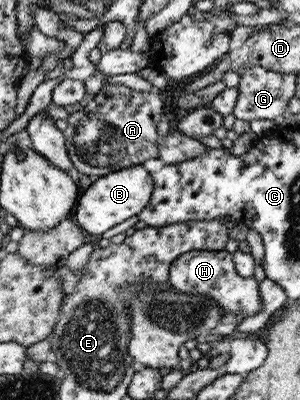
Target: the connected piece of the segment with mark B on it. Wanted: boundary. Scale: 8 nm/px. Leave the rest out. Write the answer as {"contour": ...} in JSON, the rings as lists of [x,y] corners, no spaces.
{"contour":[[[142,164],[125,167],[94,179],[88,188],[81,190],[73,212],[73,220],[88,233],[91,239],[96,240],[114,225],[138,215],[150,203],[153,194],[153,178]]]}

